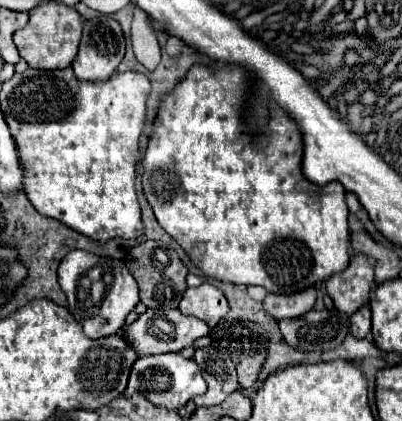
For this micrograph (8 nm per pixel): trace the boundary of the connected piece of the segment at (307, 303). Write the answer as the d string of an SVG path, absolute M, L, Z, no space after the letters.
M309 287L309 289L293 293L293 295L269 293L265 297L263 307L271 317L281 321L281 319L291 319L291 317L301 317L307 311L311 311L315 305L315 297L317 297L315 287Z

